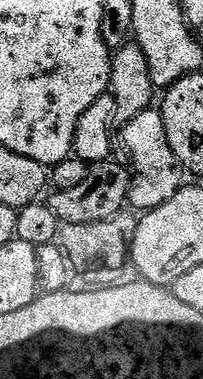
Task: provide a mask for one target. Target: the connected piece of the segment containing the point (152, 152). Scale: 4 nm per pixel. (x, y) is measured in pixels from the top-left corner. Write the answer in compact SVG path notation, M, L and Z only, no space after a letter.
M144 106L137 116L128 120L124 128L124 148L132 159L130 172L132 188L128 191L128 204L143 214L170 202L174 194L178 194L186 184L186 173L180 167L174 150L170 150L170 138L166 138L166 122L162 122L162 114L155 107Z

